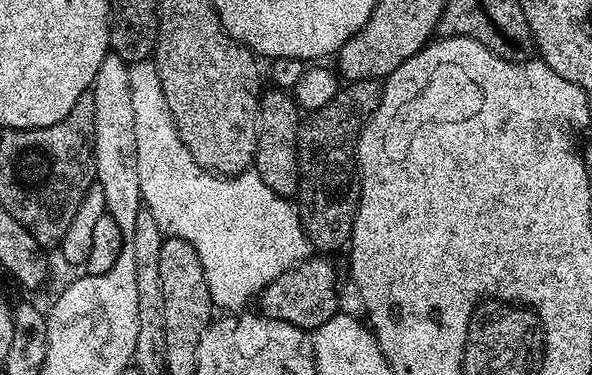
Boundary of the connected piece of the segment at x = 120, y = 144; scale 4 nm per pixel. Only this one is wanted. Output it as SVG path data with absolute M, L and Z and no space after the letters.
M112 52L94 77L94 173L96 185L104 188L106 213L120 224L123 232L133 231L136 216L144 209L140 176L136 168L136 128L132 124L132 88L128 88L130 66Z

